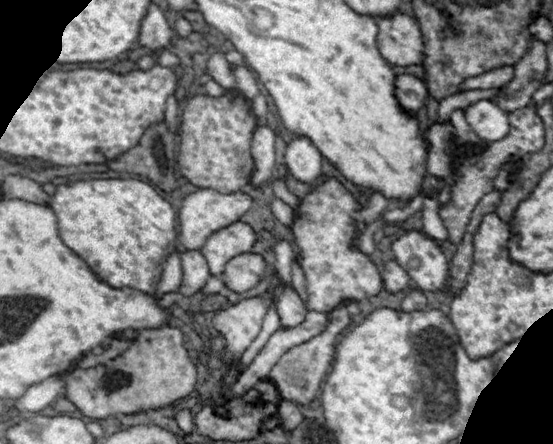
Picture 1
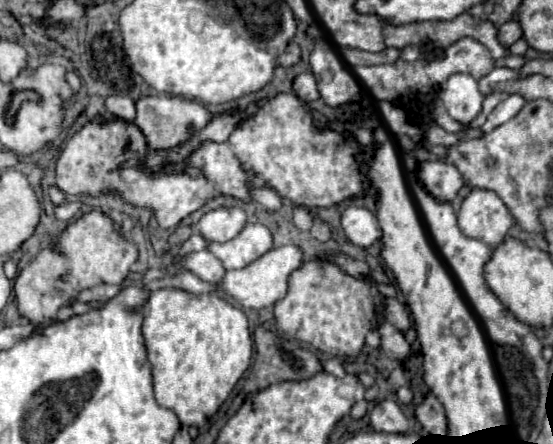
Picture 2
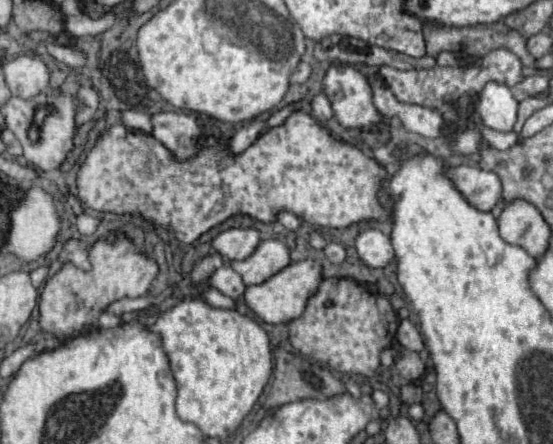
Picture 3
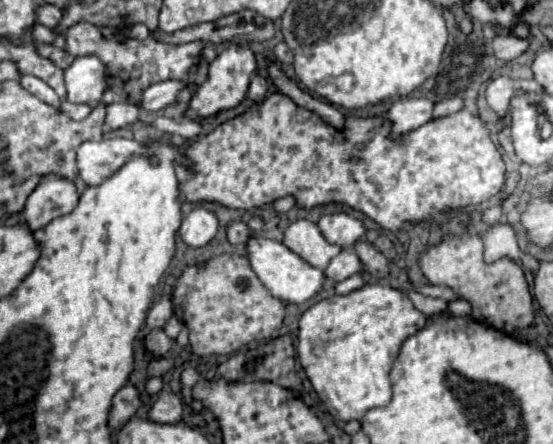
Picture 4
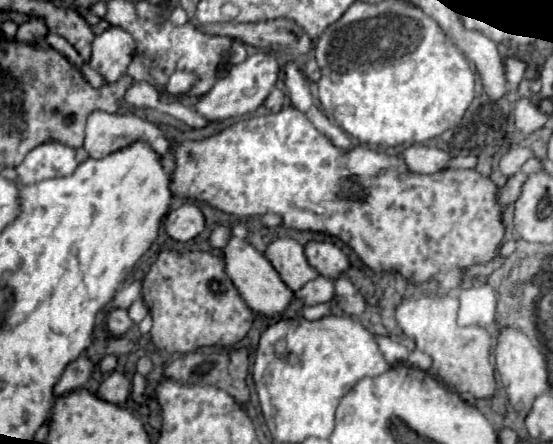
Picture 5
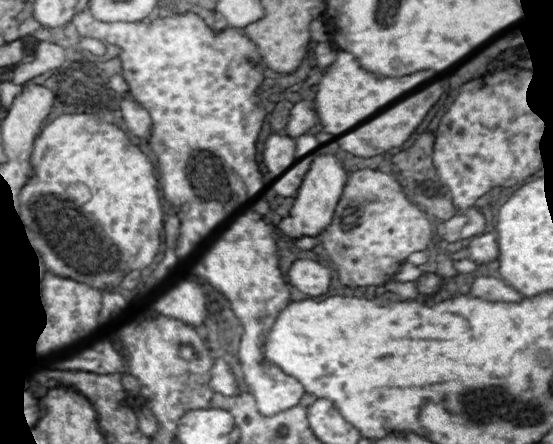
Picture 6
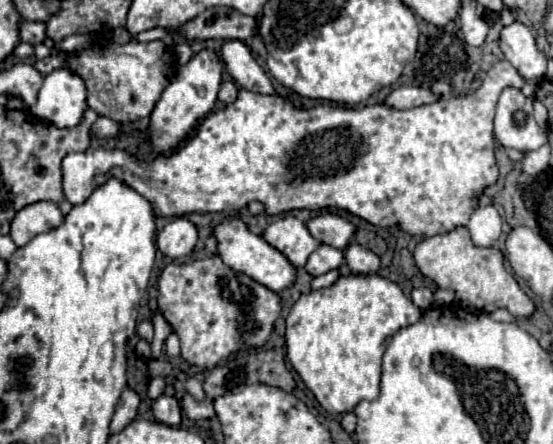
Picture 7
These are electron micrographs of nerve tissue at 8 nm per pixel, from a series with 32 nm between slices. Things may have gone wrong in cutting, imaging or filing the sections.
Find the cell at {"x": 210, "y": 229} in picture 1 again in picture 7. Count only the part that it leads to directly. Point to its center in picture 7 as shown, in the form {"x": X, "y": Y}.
{"x": 245, "y": 253}

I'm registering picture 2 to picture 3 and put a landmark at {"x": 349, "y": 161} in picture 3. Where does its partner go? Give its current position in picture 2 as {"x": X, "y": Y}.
{"x": 335, "y": 142}

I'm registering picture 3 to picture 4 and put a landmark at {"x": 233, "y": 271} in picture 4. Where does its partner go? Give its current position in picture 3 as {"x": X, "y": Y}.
{"x": 339, "y": 293}

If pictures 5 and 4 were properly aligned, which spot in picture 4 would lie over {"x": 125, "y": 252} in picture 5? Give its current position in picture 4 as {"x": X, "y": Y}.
{"x": 146, "y": 272}

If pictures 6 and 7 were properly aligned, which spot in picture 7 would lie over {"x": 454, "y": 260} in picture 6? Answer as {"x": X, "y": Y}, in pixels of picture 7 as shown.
{"x": 162, "y": 379}

